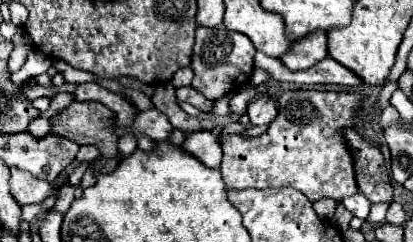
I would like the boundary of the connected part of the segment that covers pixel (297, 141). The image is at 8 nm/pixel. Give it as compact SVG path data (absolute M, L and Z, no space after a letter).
M284 91L278 103L278 117L270 123L268 131L254 139L242 139L240 135L222 137L222 179L230 189L266 189L266 187L294 187L308 197L318 201L330 197L342 201L358 193L354 179L352 153L344 145L344 137L328 123L348 123L354 127L358 109L364 105L366 95L346 91Z

